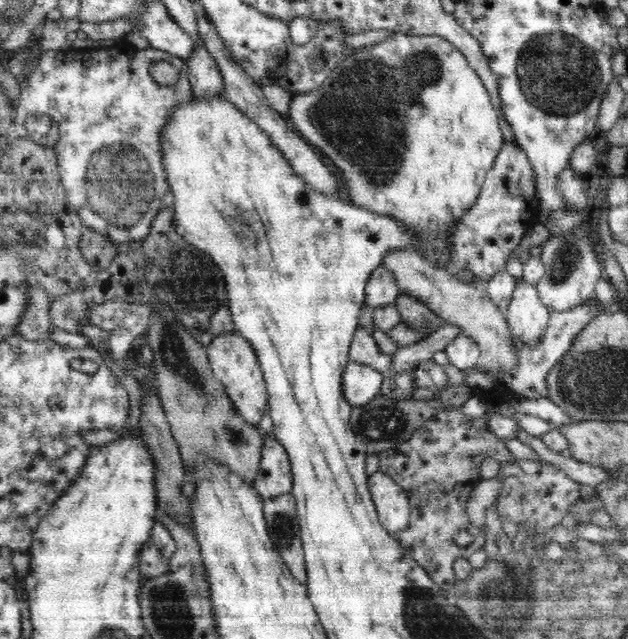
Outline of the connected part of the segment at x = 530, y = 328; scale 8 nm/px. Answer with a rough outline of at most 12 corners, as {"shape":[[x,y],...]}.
{"shape":[[518,279],[505,313],[512,336],[539,344],[550,318],[536,285]]}

